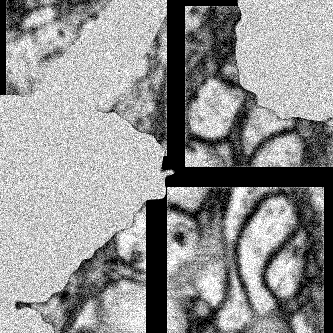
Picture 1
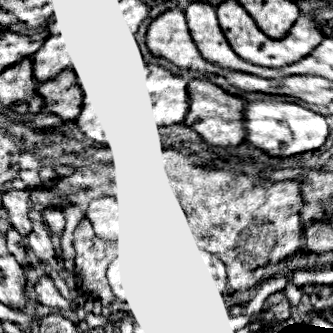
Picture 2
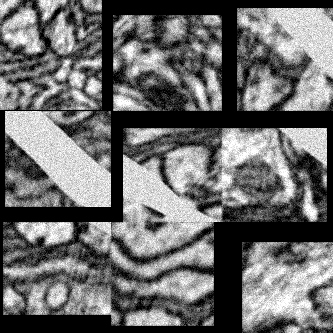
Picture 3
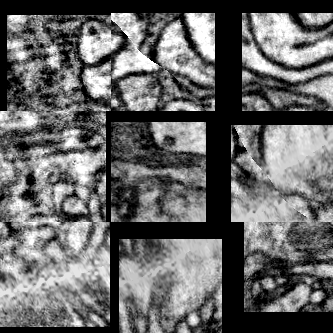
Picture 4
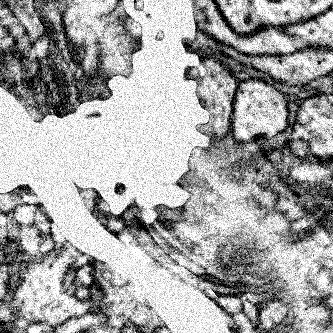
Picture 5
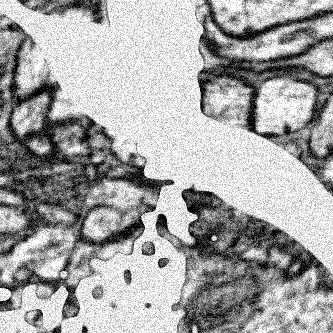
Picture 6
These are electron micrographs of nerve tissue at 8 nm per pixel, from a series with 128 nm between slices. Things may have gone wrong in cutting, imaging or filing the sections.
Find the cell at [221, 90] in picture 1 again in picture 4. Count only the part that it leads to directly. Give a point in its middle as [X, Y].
[178, 128]

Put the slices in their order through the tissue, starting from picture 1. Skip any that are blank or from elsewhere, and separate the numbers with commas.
1, 2, 3, 4, 5, 6

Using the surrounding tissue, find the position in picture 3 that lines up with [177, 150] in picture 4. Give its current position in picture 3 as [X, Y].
[50, 242]

